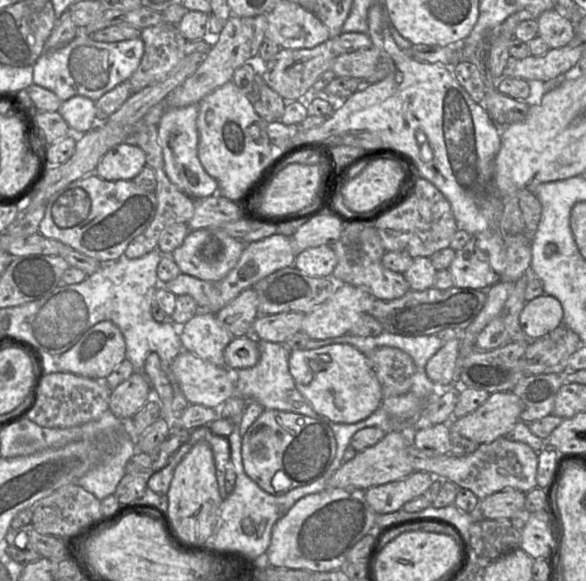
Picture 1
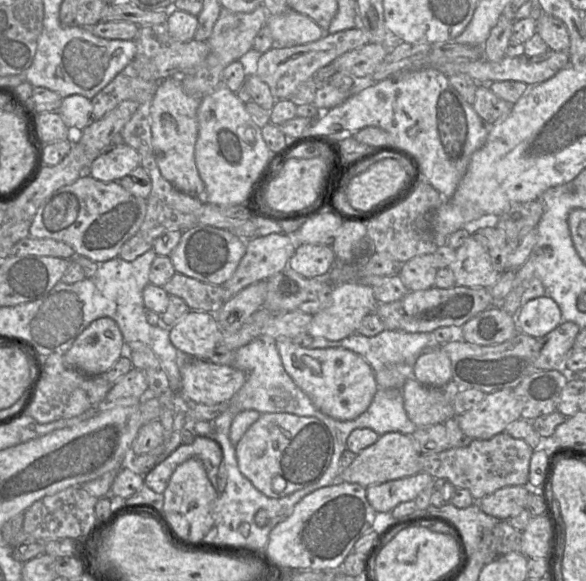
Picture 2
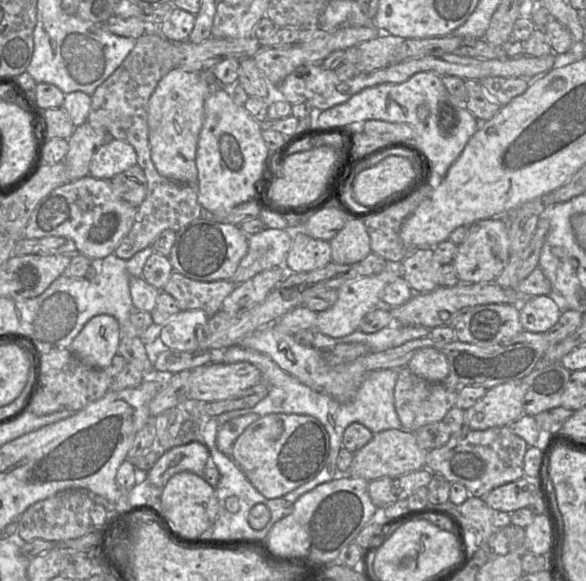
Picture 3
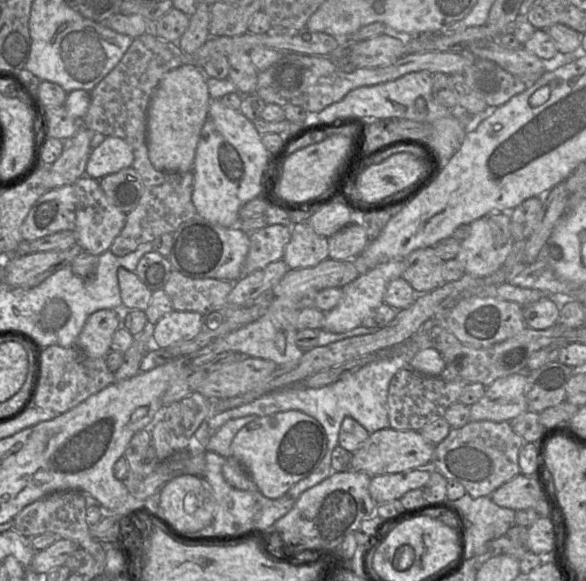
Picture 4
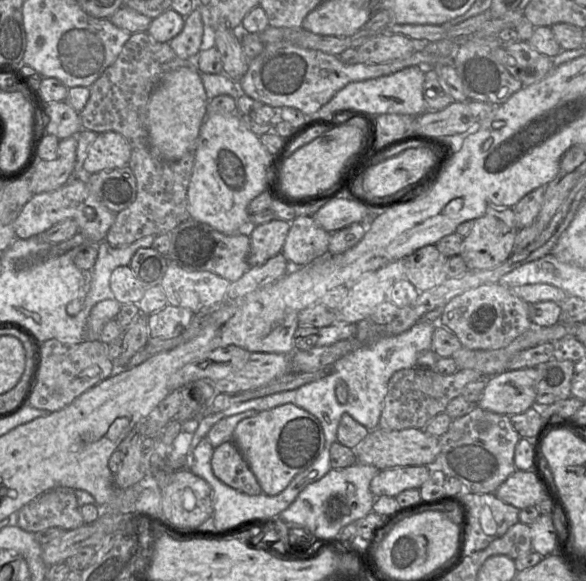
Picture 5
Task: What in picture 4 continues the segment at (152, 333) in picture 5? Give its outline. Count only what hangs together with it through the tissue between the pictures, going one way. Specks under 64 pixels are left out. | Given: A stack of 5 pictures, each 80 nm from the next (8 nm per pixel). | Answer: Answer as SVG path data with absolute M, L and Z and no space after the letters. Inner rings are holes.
M176 311L154 325L154 338L160 348L193 339L201 330L203 315L193 311Z

